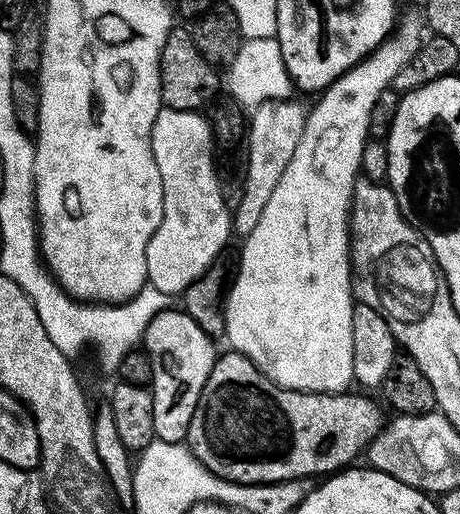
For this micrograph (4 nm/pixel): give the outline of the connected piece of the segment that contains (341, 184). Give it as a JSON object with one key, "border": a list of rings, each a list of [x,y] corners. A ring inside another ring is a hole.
{"border":[[[409,18],[396,27],[368,58],[363,59],[357,66],[352,66],[343,76],[336,78],[320,95],[321,98],[314,104],[313,110],[308,111],[303,136],[299,136],[299,148],[295,148],[295,156],[287,164],[279,184],[275,184],[275,192],[271,192],[271,200],[267,200],[267,208],[263,208],[263,216],[259,216],[259,224],[255,224],[255,232],[244,235],[245,247],[241,250],[241,267],[235,270],[235,277],[229,287],[229,298],[225,301],[225,333],[224,337],[234,351],[247,355],[251,361],[260,368],[266,376],[277,386],[286,386],[289,390],[307,390],[311,394],[340,394],[348,391],[354,385],[353,381],[353,337],[351,336],[351,316],[355,299],[353,297],[353,272],[349,261],[349,208],[353,204],[353,188],[359,181],[357,169],[361,166],[361,157],[365,154],[365,142],[369,138],[369,121],[371,108],[375,108],[375,100],[393,84],[395,72],[411,60],[423,41],[423,33],[417,27],[417,22]]]}

